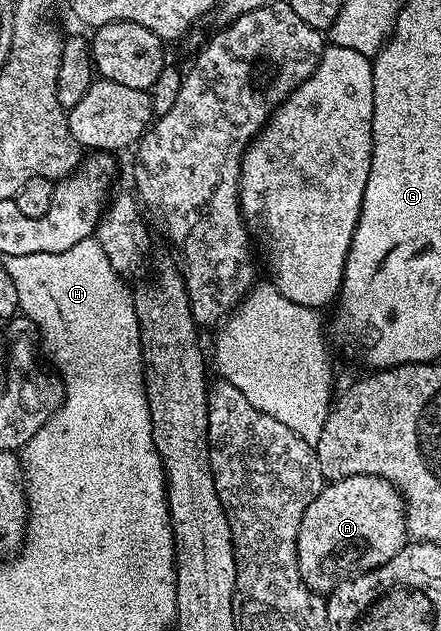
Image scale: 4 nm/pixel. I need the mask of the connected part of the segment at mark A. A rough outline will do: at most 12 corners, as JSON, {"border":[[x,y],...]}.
{"border":[[387,478],[323,485],[298,533],[318,592],[388,564],[407,544]]}

